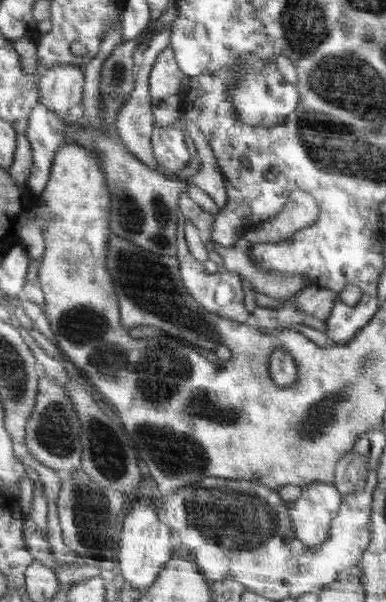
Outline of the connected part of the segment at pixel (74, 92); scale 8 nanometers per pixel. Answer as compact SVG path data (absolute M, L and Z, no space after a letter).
M76 64L47 68L37 83L38 105L53 111L68 126L73 126L84 115L83 85L84 71Z

